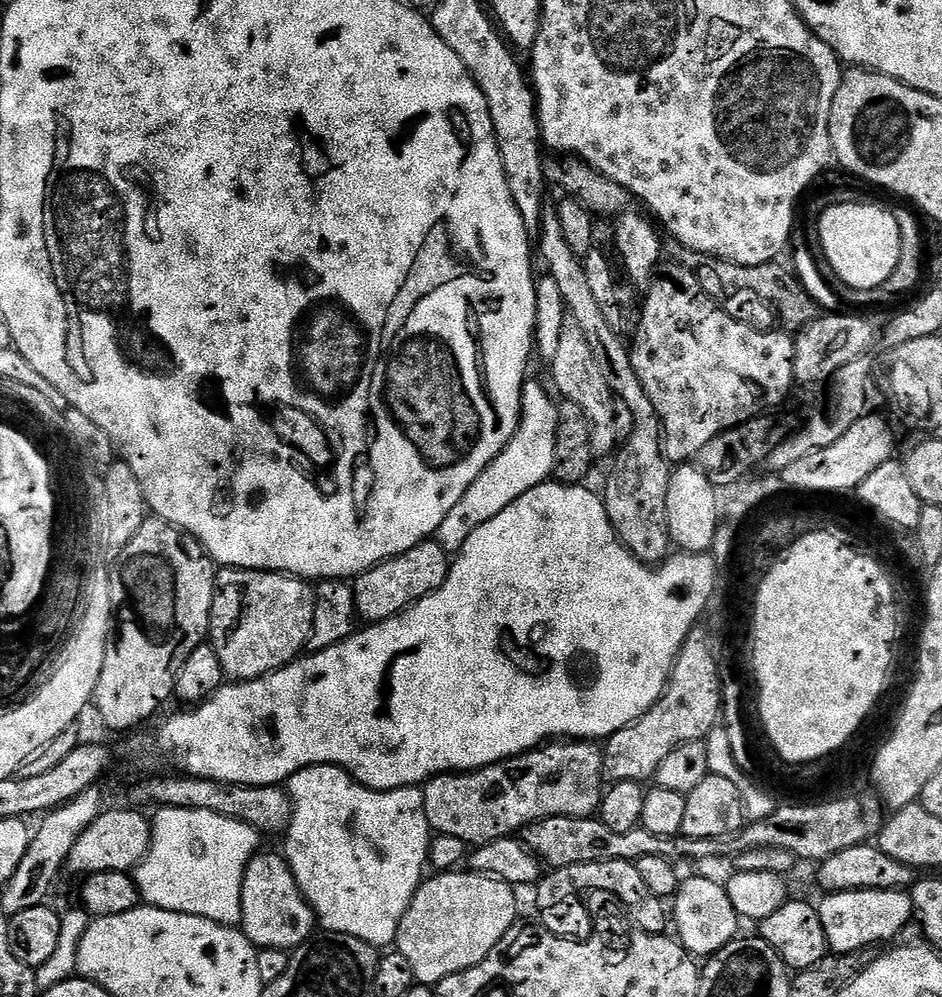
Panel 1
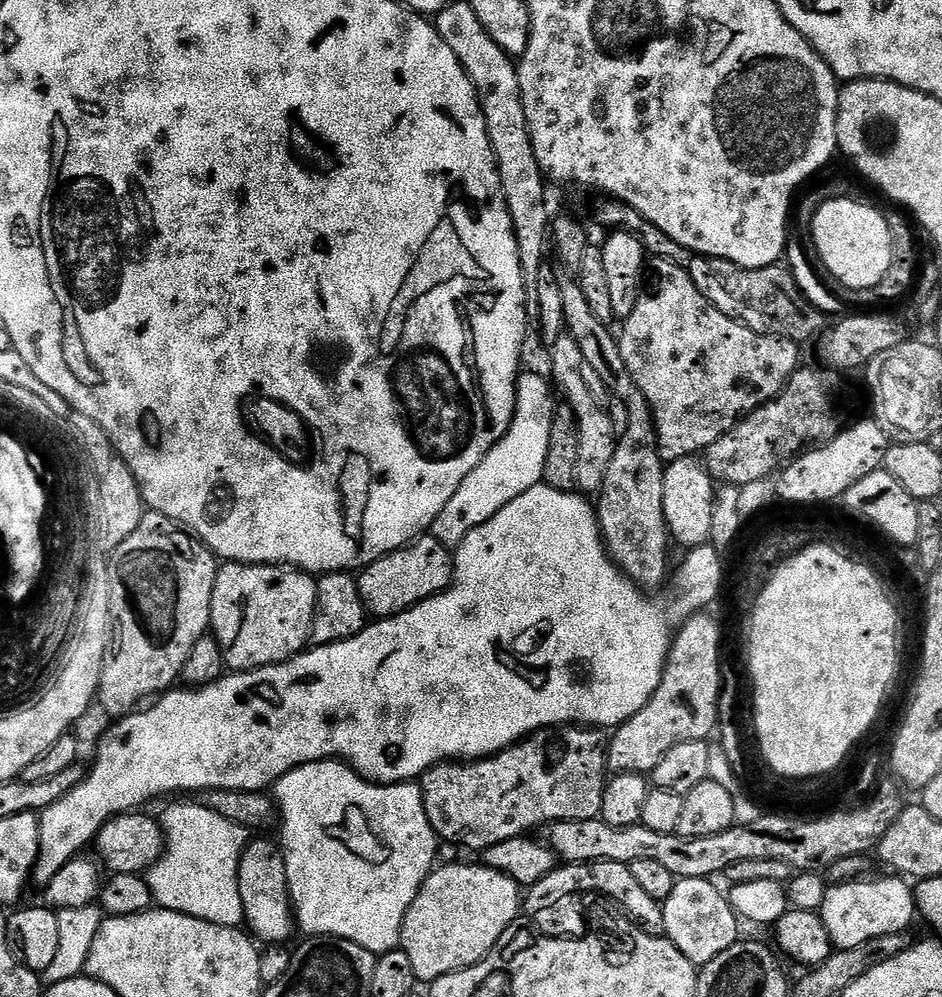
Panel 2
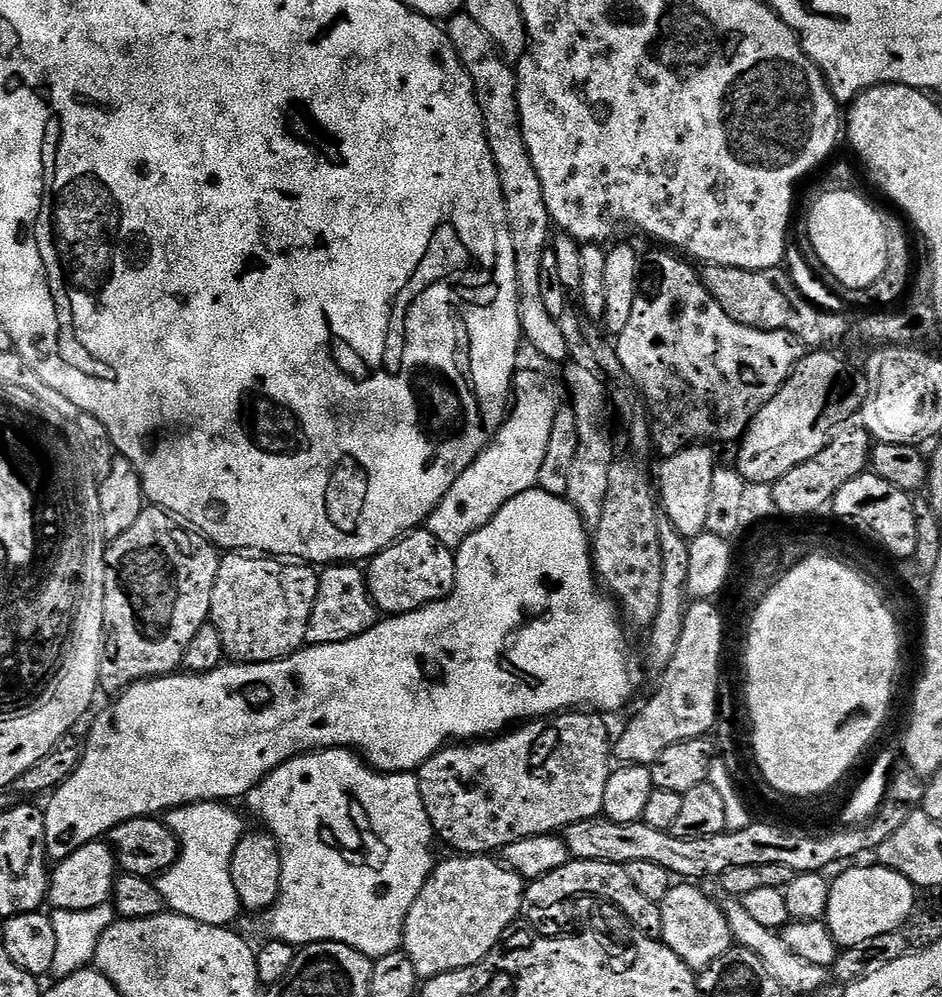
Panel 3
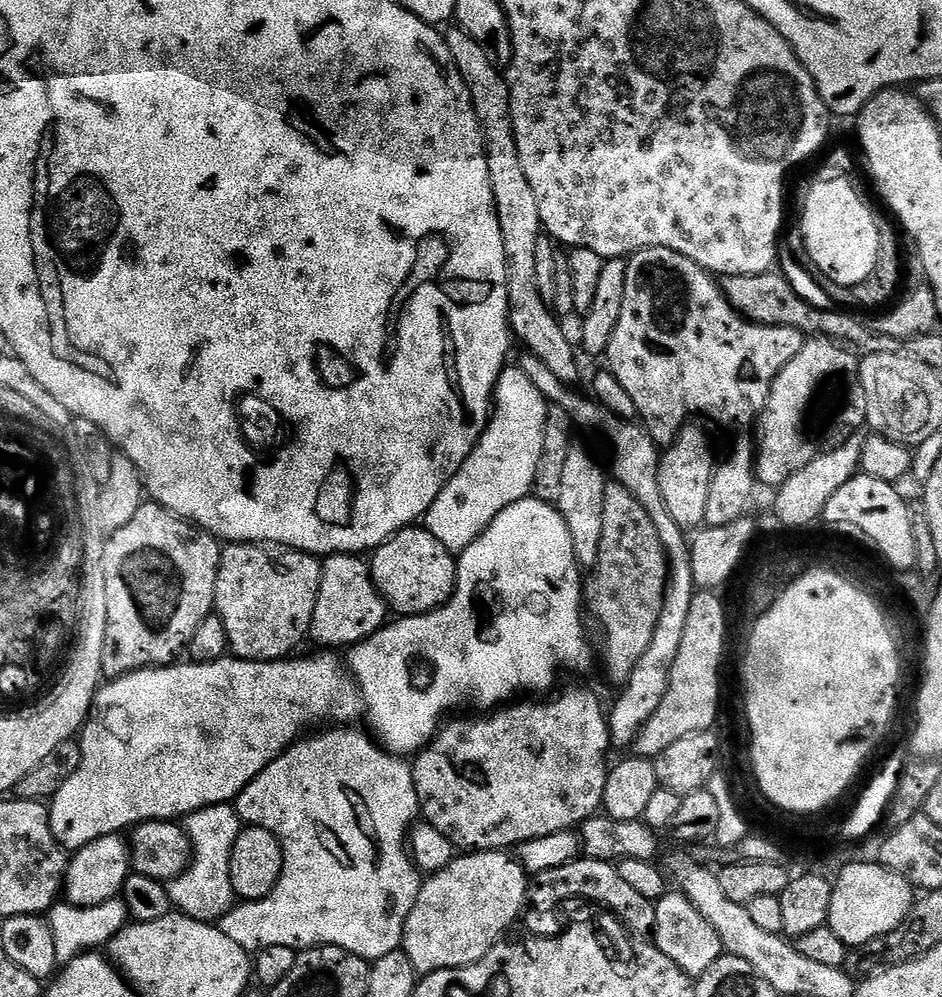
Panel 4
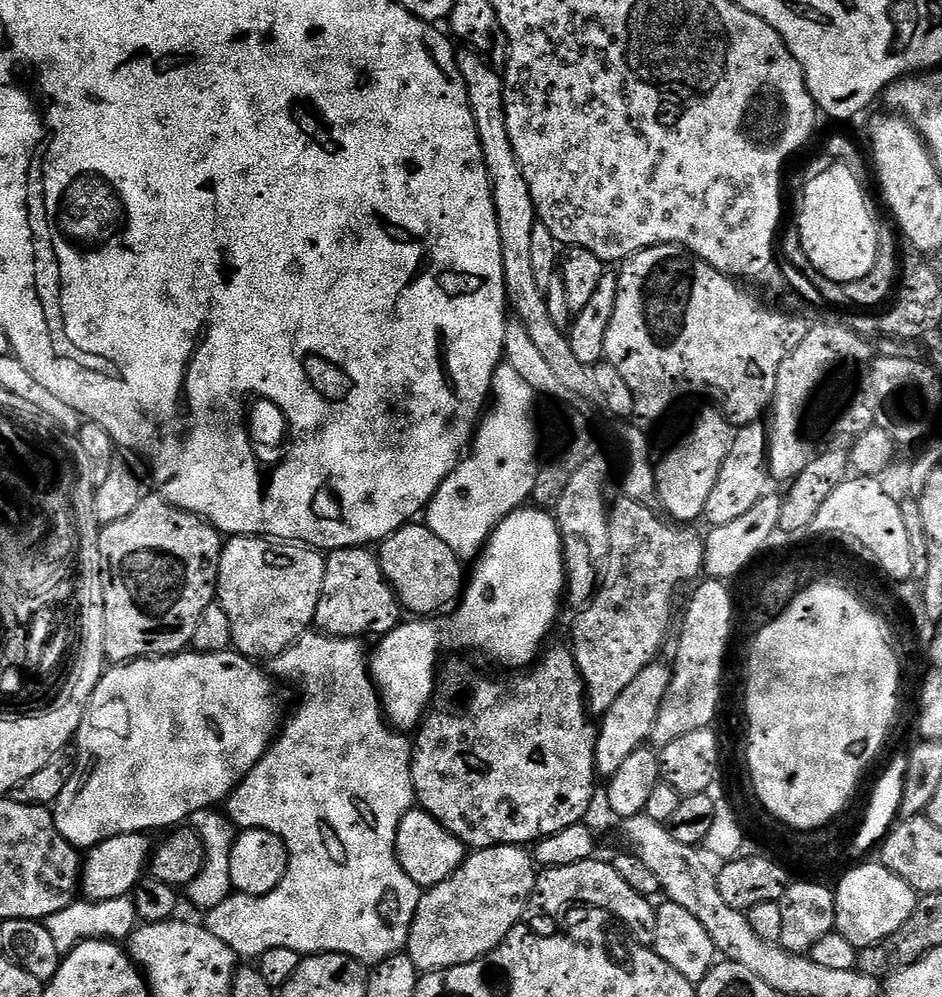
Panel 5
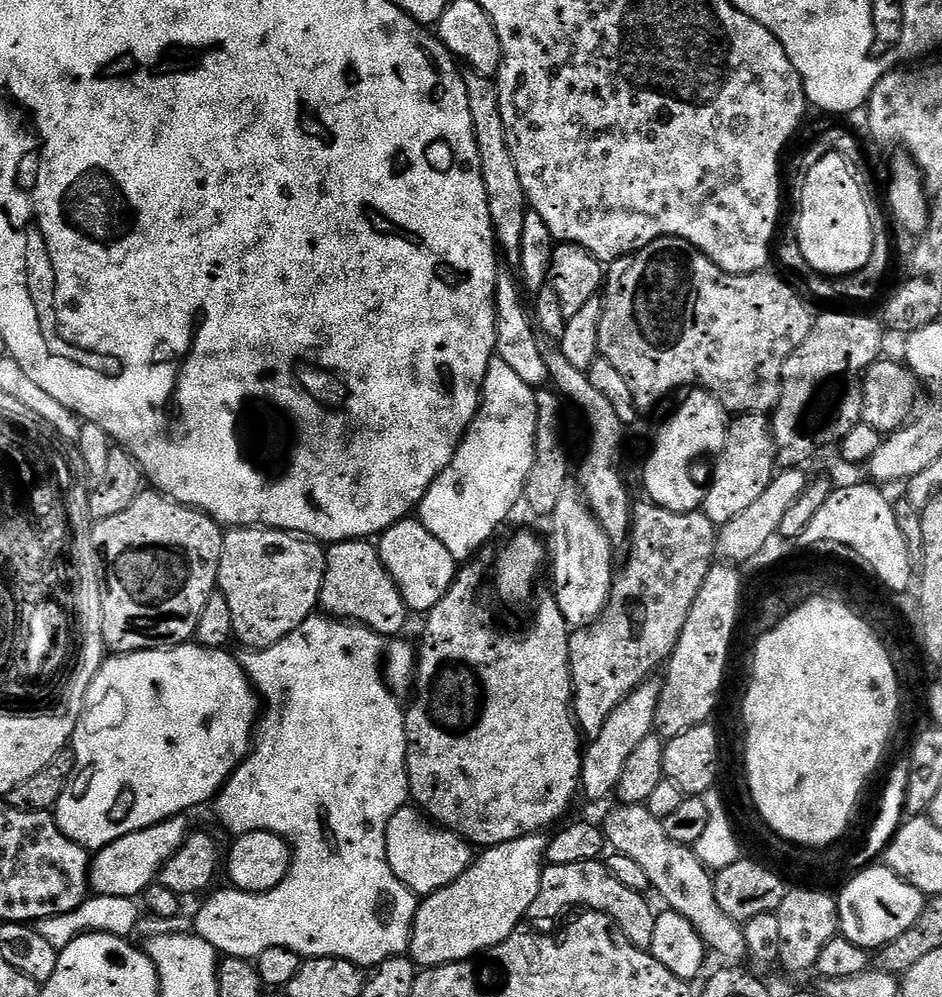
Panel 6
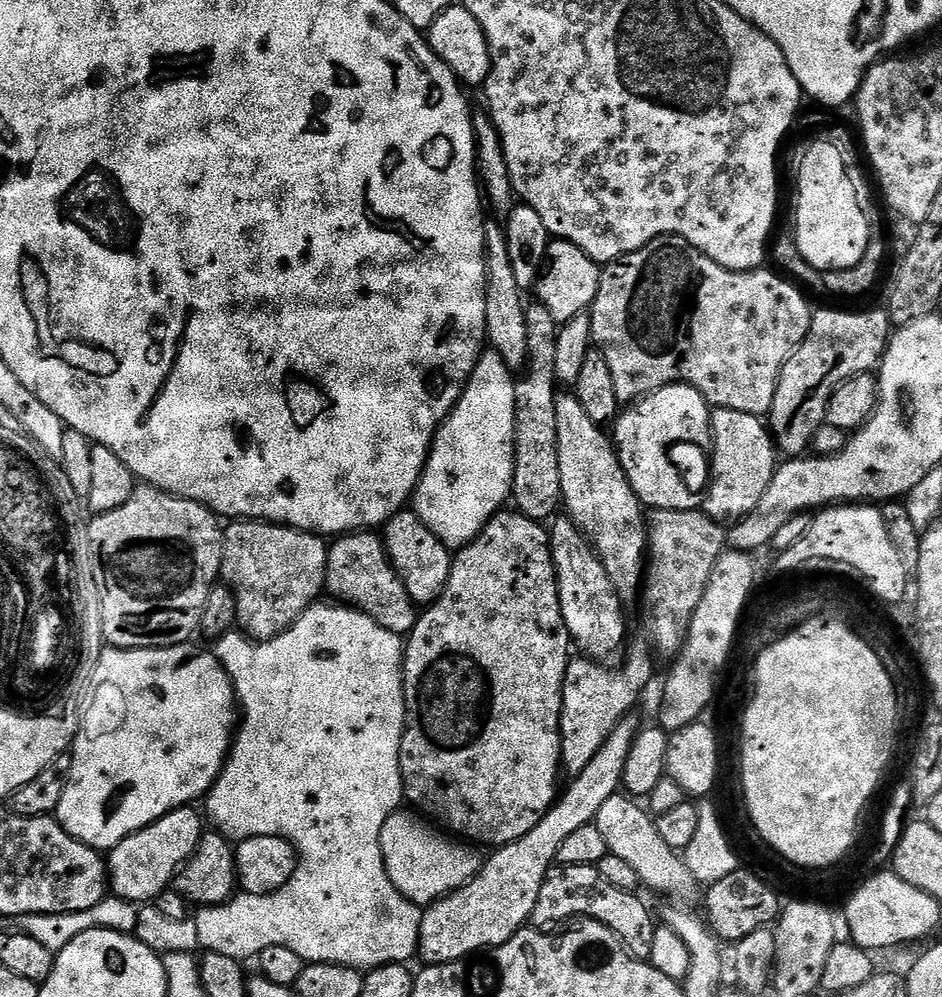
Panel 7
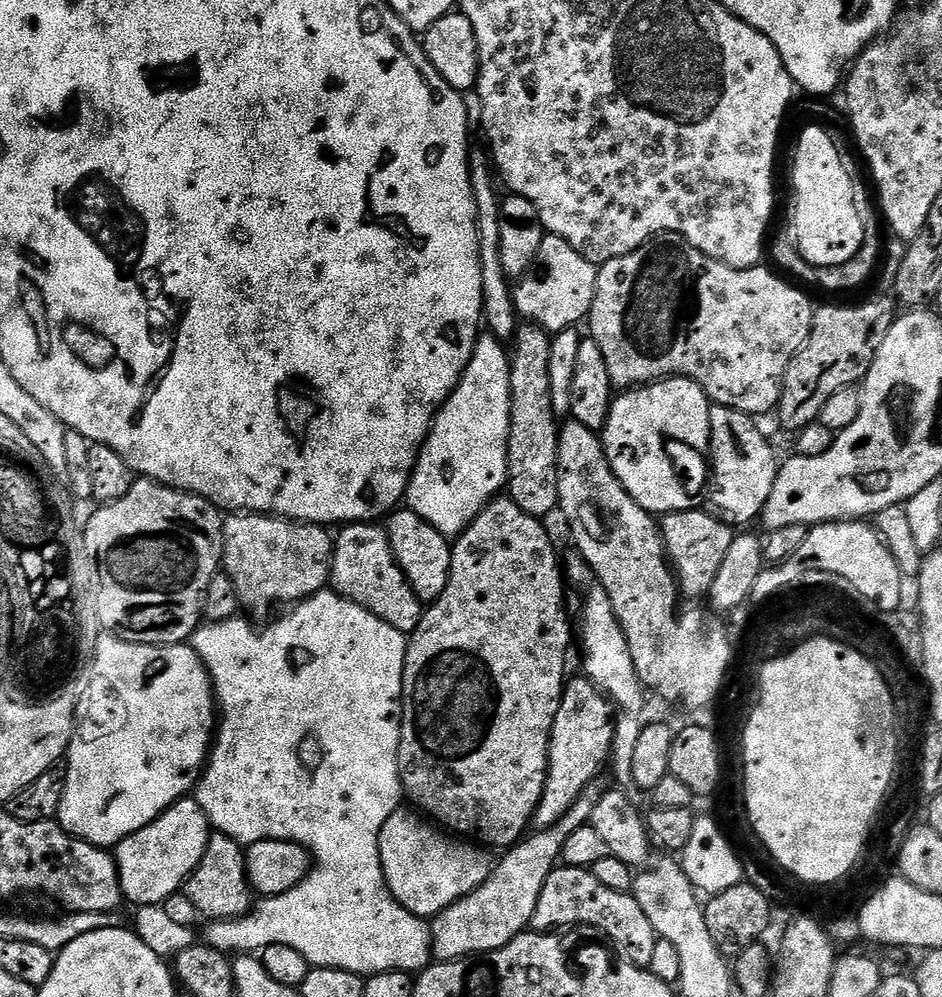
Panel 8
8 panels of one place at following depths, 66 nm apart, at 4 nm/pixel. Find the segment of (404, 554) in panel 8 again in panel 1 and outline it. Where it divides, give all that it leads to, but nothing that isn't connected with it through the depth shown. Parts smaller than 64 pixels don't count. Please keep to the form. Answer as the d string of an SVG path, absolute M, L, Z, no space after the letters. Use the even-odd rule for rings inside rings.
M434 538L423 540L418 546L406 550L393 560L386 560L376 565L368 572L363 572L355 577L354 591L356 593L356 615L361 621L368 624L377 624L386 618L394 618L399 612L404 612L410 605L418 603L426 594L438 590L446 582L450 567L450 553L439 544Z

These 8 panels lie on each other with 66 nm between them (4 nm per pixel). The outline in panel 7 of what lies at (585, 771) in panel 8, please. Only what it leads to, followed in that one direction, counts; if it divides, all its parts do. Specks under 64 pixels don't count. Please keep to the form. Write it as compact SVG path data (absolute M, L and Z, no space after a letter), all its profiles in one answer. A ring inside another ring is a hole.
M636 648L628 656L628 661L624 664L621 672L611 672L608 666L595 660L587 658L569 659L568 669L564 675L564 697L562 698L562 710L560 711L560 759L565 773L569 772L569 777L579 776L586 766L590 766L590 758L602 750L606 738L618 726L618 722L624 719L633 711L636 699L640 696L640 691L652 680L652 660L643 652Z

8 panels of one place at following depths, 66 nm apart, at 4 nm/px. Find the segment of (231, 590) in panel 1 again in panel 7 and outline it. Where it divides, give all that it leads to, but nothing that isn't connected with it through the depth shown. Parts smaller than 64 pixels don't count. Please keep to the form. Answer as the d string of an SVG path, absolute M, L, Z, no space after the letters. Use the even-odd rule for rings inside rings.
M240 520L239 522L229 524L232 525L227 525L227 527L224 528L224 567L222 569L222 576L228 587L232 589L232 593L236 599L236 605L238 606L236 623L239 631L256 642L273 640L275 636L282 634L285 630L292 627L294 621L296 621L311 604L315 604L321 599L322 593L325 591L324 579L326 578L326 570L328 569L329 545L326 543L325 537L315 532L304 532L301 528L289 528L286 524L274 524L258 520Z

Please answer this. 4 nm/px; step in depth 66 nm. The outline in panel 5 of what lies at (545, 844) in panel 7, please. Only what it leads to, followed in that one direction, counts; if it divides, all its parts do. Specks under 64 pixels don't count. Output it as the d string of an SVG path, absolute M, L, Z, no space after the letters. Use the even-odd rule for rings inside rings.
M657 658L648 664L626 686L626 690L618 696L614 706L603 713L596 733L596 771L601 777L610 778L618 774L626 758L634 754L634 750L645 747L651 741L654 724L658 722L658 710L662 710L662 702L666 698L666 690L670 690L672 681L672 664ZM499 844L473 851L446 882L421 895L406 955L421 974L483 960L513 935L512 927L529 911L537 875L533 853L527 847Z

